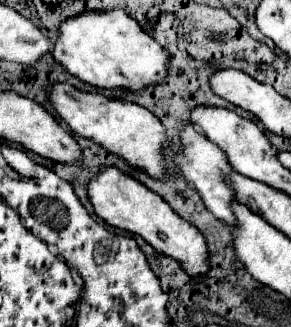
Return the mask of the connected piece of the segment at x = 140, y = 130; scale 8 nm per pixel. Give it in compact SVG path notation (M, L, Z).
M66 82L48 84L46 94L48 94L48 102L54 106L58 116L72 128L72 132L102 144L108 152L118 154L128 164L148 172L154 178L164 176L162 146L164 142L168 142L168 138L164 134L160 120L152 112L132 102L106 98L104 94L98 94L98 92L78 90L76 86Z

